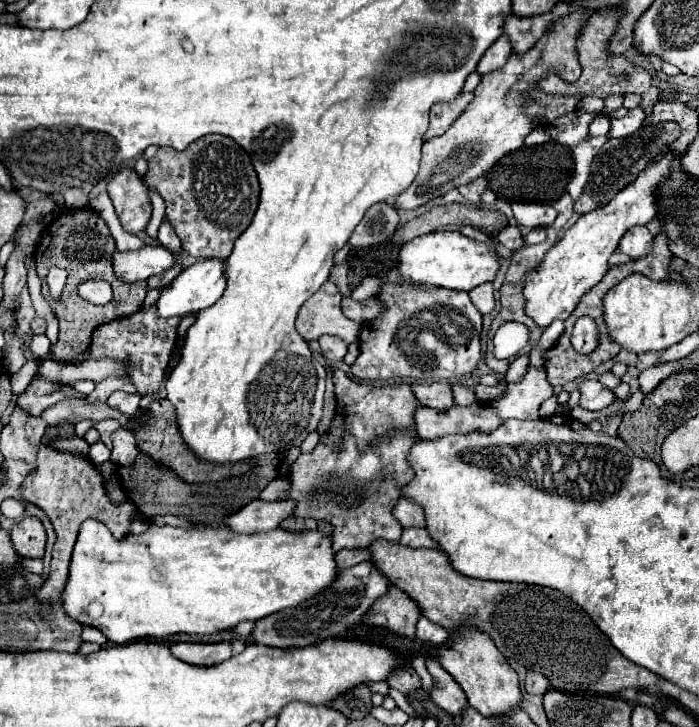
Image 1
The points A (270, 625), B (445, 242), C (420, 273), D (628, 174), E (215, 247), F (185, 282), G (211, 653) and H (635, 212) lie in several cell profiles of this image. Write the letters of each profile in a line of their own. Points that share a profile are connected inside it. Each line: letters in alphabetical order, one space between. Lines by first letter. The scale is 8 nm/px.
A
B C
D
E
F
G
H

